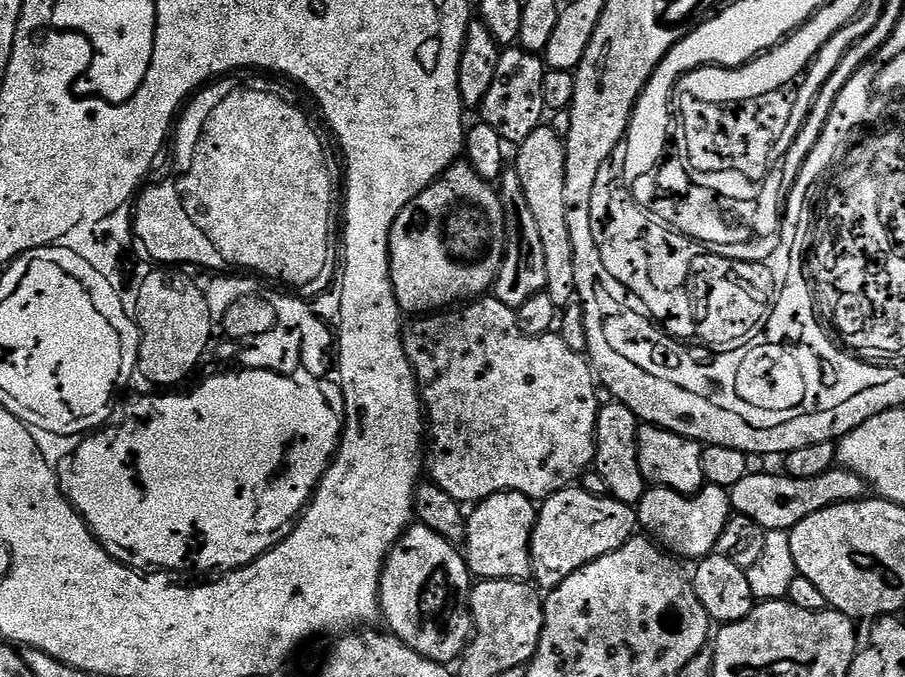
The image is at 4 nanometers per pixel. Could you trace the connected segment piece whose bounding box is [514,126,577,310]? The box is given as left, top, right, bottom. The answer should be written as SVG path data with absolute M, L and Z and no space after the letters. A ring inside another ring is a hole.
M541 126L515 149L514 167L522 178L522 190L526 190L526 202L534 214L538 235L542 238L542 250L546 254L546 290L554 298L554 306L563 310L573 303L577 295L574 280L574 245L570 226L566 226L566 150L565 141L549 126Z

